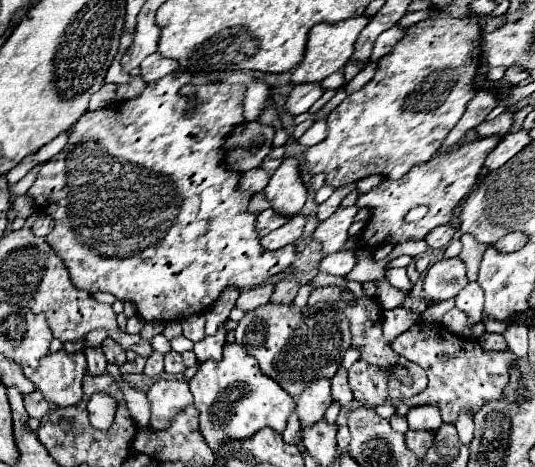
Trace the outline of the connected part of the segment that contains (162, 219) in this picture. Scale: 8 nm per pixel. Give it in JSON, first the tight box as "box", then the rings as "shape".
{"box":[27,69,297,323],"shape":[[[177,69],[169,75],[165,75],[163,79],[159,79],[157,83],[149,83],[147,89],[131,99],[131,101],[121,101],[121,103],[113,103],[107,105],[99,111],[89,111],[85,113],[85,117],[81,117],[81,121],[77,121],[69,143],[65,145],[65,149],[55,155],[53,159],[49,159],[43,169],[39,171],[35,183],[31,185],[31,189],[27,191],[33,199],[39,211],[47,213],[53,217],[55,227],[53,231],[45,237],[49,247],[63,259],[63,263],[69,269],[71,281],[77,289],[83,289],[87,293],[95,293],[95,291],[105,291],[115,295],[121,301],[133,301],[141,319],[147,323],[167,323],[167,321],[181,321],[193,313],[203,313],[205,309],[209,309],[217,297],[227,289],[227,287],[235,287],[239,291],[243,289],[251,289],[255,285],[265,283],[271,275],[277,275],[281,271],[285,271],[297,255],[297,247],[295,245],[285,245],[277,251],[265,251],[263,247],[259,247],[259,237],[255,231],[255,219],[257,215],[251,215],[247,211],[249,199],[251,195],[245,193],[243,189],[237,187],[237,173],[229,173],[225,169],[225,165],[221,165],[221,145],[225,141],[225,137],[233,131],[233,125],[239,125],[243,121],[243,93],[245,87],[243,85],[211,85],[211,83],[199,83],[195,87],[195,99],[197,99],[197,109],[193,115],[185,115],[185,107],[187,107],[187,97],[183,97],[179,91],[181,87],[189,83],[189,73],[183,69]]]}

